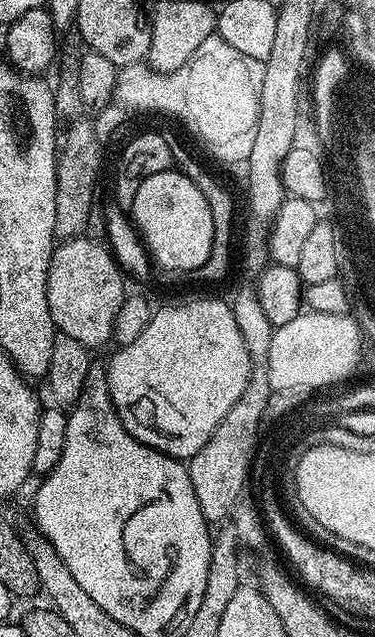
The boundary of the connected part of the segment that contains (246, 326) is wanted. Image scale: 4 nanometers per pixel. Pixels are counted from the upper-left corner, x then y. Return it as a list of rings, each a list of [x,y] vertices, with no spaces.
[[[253,288],[244,290],[235,301],[232,301],[232,308],[236,315],[236,327],[240,327],[244,335],[244,343],[248,347],[248,355],[254,366],[250,371],[250,381],[244,387],[240,399],[236,399],[232,411],[224,415],[220,427],[216,427],[208,443],[204,443],[198,454],[188,461],[192,491],[196,491],[200,511],[204,511],[207,523],[221,523],[231,516],[230,512],[233,511],[234,504],[246,485],[246,476],[251,476],[250,460],[253,459],[254,448],[258,445],[258,428],[263,428],[265,408],[268,407],[272,396],[265,363],[268,359],[268,347],[272,347],[275,326],[268,323],[268,315],[264,315],[260,299]]]

